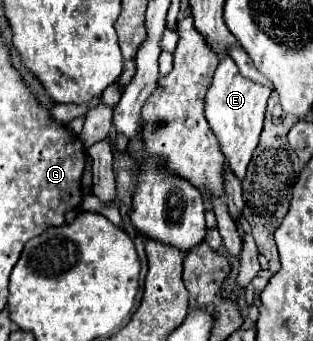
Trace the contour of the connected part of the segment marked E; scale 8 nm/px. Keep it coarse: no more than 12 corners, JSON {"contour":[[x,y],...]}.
{"contour":[[230,56],[206,92],[204,116],[228,168],[244,180],[270,88]]}

